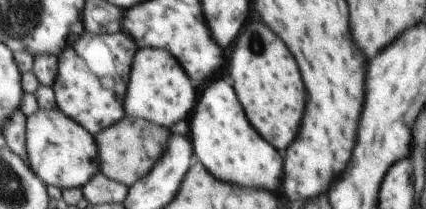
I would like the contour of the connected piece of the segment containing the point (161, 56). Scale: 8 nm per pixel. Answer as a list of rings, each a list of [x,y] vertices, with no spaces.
[[[139,48],[134,56],[124,96],[124,116],[140,118],[173,131],[173,125],[194,111],[196,85],[183,67],[165,49]]]

